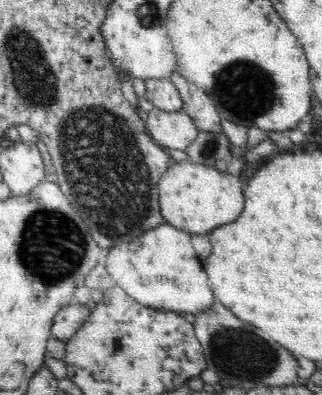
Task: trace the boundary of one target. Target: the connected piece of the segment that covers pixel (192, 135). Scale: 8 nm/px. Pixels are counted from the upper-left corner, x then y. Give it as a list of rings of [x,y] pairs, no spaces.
[[[154,107],[147,113],[146,131],[164,149],[185,150],[199,134],[192,117],[182,109],[166,112]]]

